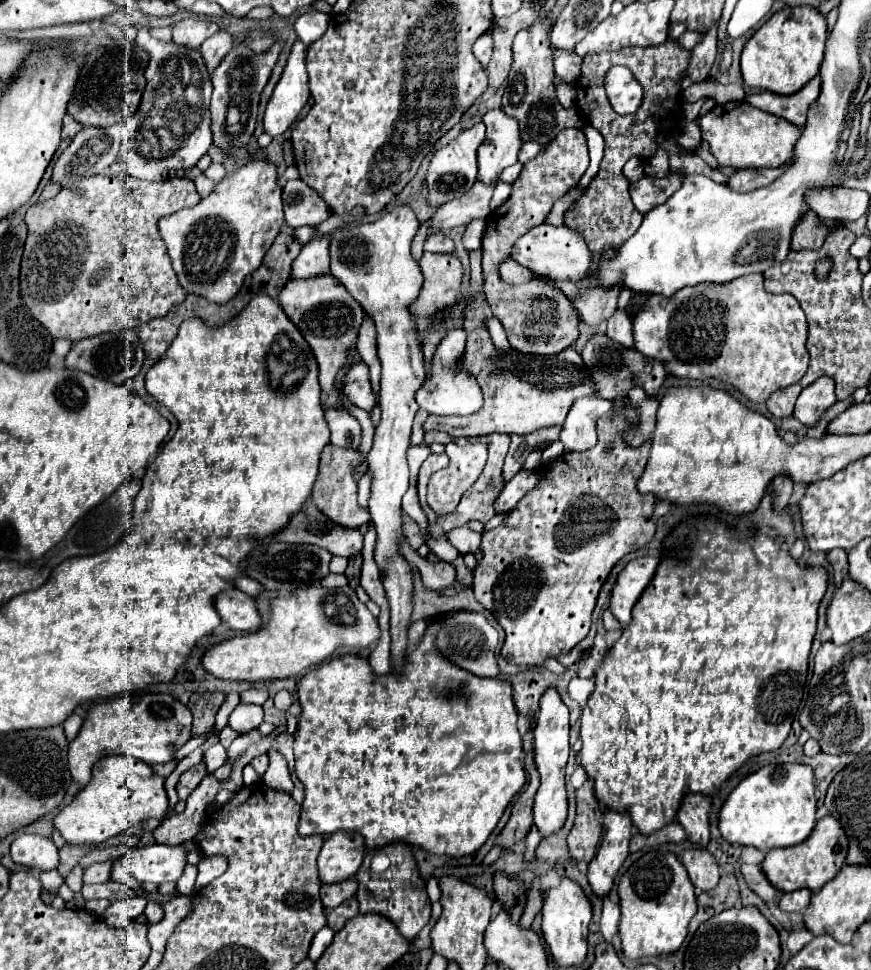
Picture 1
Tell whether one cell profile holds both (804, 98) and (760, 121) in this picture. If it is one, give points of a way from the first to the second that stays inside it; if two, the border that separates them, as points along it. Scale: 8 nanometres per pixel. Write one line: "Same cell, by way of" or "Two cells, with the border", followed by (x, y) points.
Two cells, with the border (751, 104), (756, 106), (756, 108), (760, 108), (760, 110), (764, 110), (764, 112), (784, 118), (784, 120), (788, 120), (789, 123), (795, 126)

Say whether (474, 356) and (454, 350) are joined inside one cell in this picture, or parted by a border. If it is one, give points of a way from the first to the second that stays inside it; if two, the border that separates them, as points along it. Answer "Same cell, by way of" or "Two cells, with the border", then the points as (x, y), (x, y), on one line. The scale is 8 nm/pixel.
Two cells, with the border (429, 415), (469, 416), (480, 411), (484, 405), (484, 395), (481, 386), (478, 384), (476, 377), (473, 377), (472, 372), (463, 367), (467, 335)

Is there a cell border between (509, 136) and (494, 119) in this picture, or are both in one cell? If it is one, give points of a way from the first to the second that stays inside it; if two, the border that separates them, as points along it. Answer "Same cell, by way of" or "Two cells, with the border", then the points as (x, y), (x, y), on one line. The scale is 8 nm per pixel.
Same cell, by way of (503, 126)

